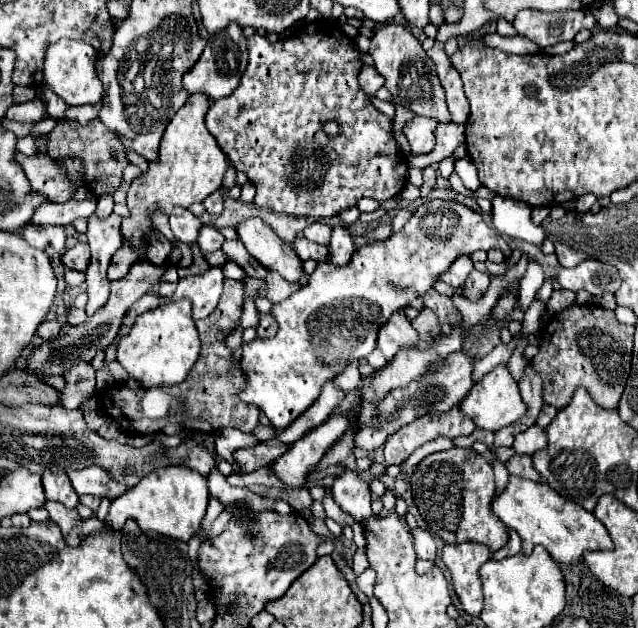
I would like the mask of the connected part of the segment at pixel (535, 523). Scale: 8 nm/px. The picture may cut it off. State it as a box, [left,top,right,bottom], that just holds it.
[492,476,614,566]

